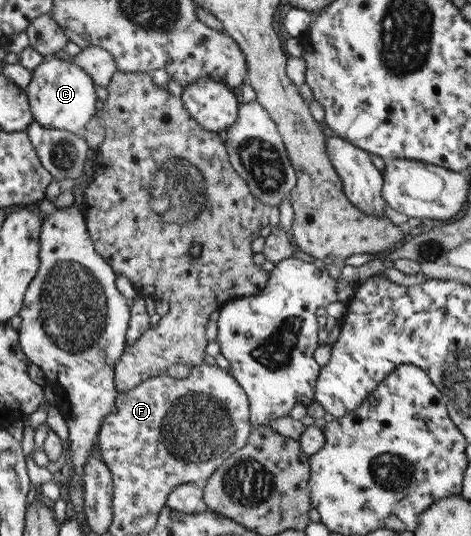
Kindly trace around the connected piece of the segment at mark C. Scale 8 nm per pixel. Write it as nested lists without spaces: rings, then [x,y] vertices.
[[[44,57],[31,71],[29,84],[23,88],[31,117],[46,129],[60,129],[82,138],[84,127],[94,114],[97,97],[90,76],[73,62]]]

